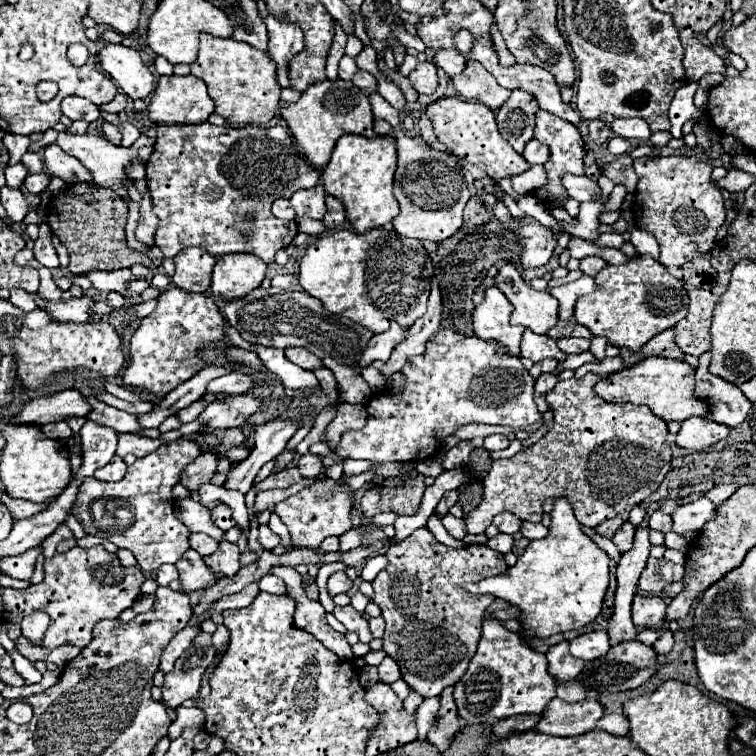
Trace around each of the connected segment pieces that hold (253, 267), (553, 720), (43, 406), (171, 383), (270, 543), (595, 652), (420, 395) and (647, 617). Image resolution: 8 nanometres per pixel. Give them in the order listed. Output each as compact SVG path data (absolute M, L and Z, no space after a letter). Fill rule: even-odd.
M228 254L218 258L212 270L212 294L224 300L234 300L250 294L266 276L266 264L258 256Z
M554 698L542 720L536 724L538 732L550 736L578 736L596 728L596 722L604 716L604 706L590 698L576 704L568 704L560 698Z
M72 388L72 390L62 390L52 396L42 396L30 400L22 412L14 416L16 424L50 424L50 422L60 422L70 416L88 416L90 404L86 396Z
M170 288L160 294L158 306L152 314L142 318L140 328L132 336L132 362L124 372L124 384L162 398L184 380L202 370L202 360L196 358L198 348L214 344L224 338L224 316L212 298L204 294Z
M260 526L260 532L258 532L258 542L262 544L262 548L272 550L274 546L278 546L278 544L280 544L280 538L278 538L278 534L274 534L268 526Z
M586 632L570 642L570 652L588 662L604 656L610 650L610 638L606 632Z
M438 330L436 336L428 342L426 352L420 356L412 356L404 364L402 374L408 380L404 392L396 398L392 398L388 392L376 394L366 404L366 426L362 430L348 430L342 434L342 440L336 448L342 458L362 458L370 462L418 462L432 456L438 450L440 442L464 424L500 424L518 430L532 426L542 418L534 402L534 380L530 372L522 366L520 356L508 356L508 352L504 352L504 348L500 348L500 344L496 344L494 340L488 342L476 336L468 338L454 330Z
M636 594L632 602L632 622L640 628L658 628L664 622L666 602L660 596Z

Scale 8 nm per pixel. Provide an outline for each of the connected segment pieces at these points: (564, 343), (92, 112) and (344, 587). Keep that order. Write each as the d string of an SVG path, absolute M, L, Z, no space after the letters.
M570 336L570 338L558 338L556 344L558 344L558 348L560 348L564 354L578 354L578 352L588 350L590 340L586 340L586 338L572 338L572 336Z
M66 96L62 100L62 114L68 116L70 120L86 120L86 122L96 122L100 116L100 110L96 104L92 104L86 98L76 98L76 96Z
M334 572L330 576L330 582L328 582L328 592L334 596L334 594L340 594L340 592L348 592L350 586L352 586L352 582L344 572Z

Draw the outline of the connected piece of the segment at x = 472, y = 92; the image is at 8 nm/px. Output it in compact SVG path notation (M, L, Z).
M468 60L466 70L460 76L454 76L452 82L454 88L466 100L478 100L480 104L486 104L492 110L500 108L510 96L510 90L500 88L500 84L490 76L490 72L486 72L484 66L474 60Z

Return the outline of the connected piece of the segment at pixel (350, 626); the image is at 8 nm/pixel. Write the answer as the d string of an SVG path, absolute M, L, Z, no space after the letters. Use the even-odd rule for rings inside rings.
M336 606L332 612L349 632L358 634L359 640L363 643L370 643L373 639L368 621L364 616L360 616L352 606Z

